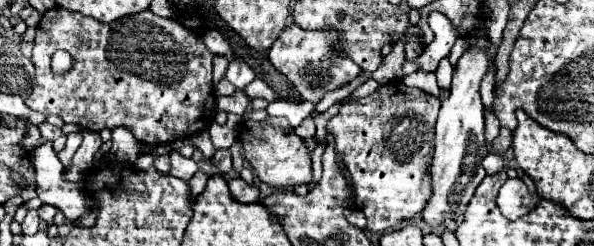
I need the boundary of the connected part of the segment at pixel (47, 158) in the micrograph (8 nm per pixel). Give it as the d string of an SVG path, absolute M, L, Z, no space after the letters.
M52 144L44 148L34 148L30 152L30 162L34 166L36 194L44 204L52 204L64 212L66 218L80 218L86 212L86 190L80 182L62 180L62 162L56 156Z

